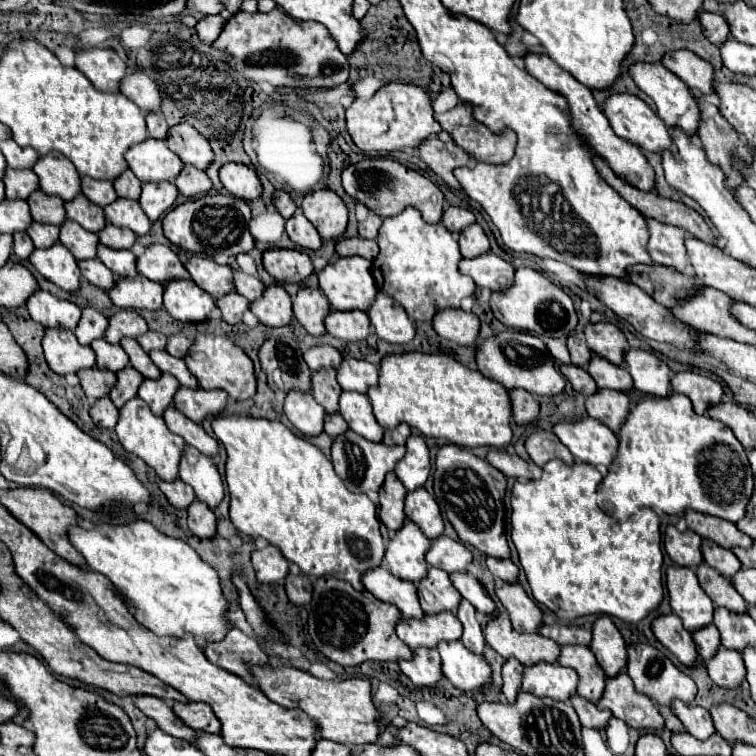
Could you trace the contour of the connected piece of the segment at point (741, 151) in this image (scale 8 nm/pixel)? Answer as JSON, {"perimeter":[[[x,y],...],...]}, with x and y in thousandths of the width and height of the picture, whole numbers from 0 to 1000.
{"perimeter":[[[921,128],[926,136],[926,165],[923,165],[923,184],[937,205],[937,210],[952,218],[960,229],[960,247],[976,247],[984,237],[976,226],[966,218],[966,202],[974,202],[981,210],[992,210],[992,200],[987,187],[968,171],[968,165],[952,152],[950,142],[937,136],[929,128]]]}

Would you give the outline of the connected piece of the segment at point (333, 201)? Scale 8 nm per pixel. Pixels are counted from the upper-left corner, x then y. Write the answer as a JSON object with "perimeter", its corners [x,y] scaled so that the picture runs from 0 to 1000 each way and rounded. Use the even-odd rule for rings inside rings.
{"perimeter":[[[415,253],[399,263],[397,274],[426,316],[450,316],[455,311],[460,298],[460,276],[442,253]]]}

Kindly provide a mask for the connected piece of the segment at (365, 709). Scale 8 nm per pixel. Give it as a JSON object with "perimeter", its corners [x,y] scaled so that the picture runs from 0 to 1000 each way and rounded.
{"perimeter":[[[339,880],[333,898],[349,919],[373,935],[397,935],[423,959],[423,975],[444,983],[497,983],[503,964],[497,962],[500,940],[492,930],[489,901],[484,898],[421,898],[407,888],[368,880]]]}

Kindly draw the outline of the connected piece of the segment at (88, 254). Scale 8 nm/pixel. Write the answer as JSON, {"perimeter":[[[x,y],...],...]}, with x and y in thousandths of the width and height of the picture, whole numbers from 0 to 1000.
{"perimeter":[[[87,290],[79,300],[79,321],[103,343],[124,343],[130,329],[130,311],[108,303],[103,295]]]}

